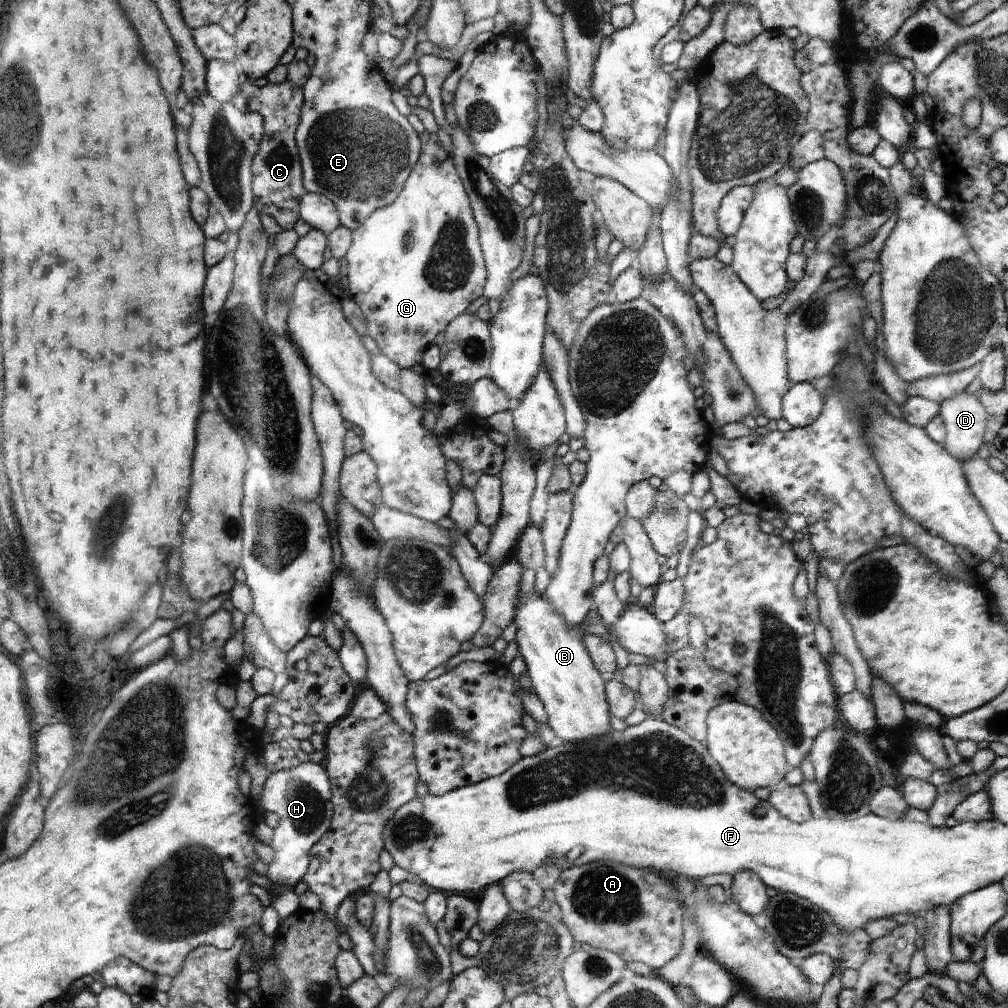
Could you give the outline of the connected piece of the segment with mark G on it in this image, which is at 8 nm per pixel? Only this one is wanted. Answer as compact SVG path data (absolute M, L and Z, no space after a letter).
M425 131L421 134L421 140L424 145L424 151L422 152L422 164L418 164L418 168L412 168L408 180L406 180L406 186L402 188L402 192L398 194L398 198L394 200L394 204L386 206L386 208L380 208L375 212L372 212L368 219L358 228L353 231L353 240L345 255L348 261L348 292L352 292L352 299L356 302L356 305L364 312L366 320L368 320L368 334L374 338L374 342L380 346L380 350L390 358L392 363L395 363L401 370L410 369L416 364L420 364L420 360L424 358L424 350L430 348L432 340L440 334L440 332L446 331L446 326L449 326L455 319L457 319L466 308L468 308L468 294L470 294L470 302L476 300L478 296L482 296L482 286L484 286L484 260L482 260L483 252L480 252L480 244L478 244L478 228L476 224L476 218L473 216L472 202L469 201L469 196L464 192L462 188L461 176L458 176L456 172L457 168L454 168L455 162L451 159L449 154L440 145L436 134L430 134Z

